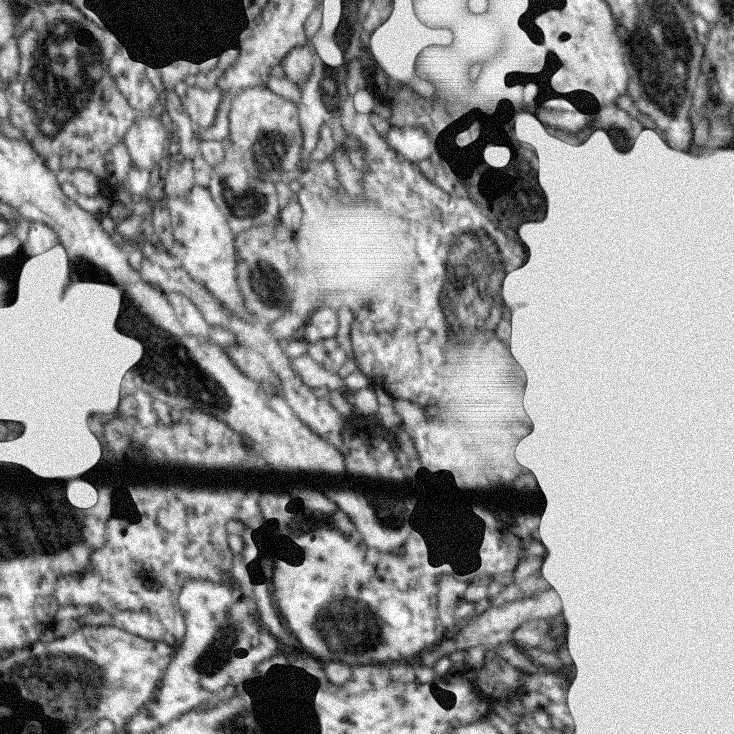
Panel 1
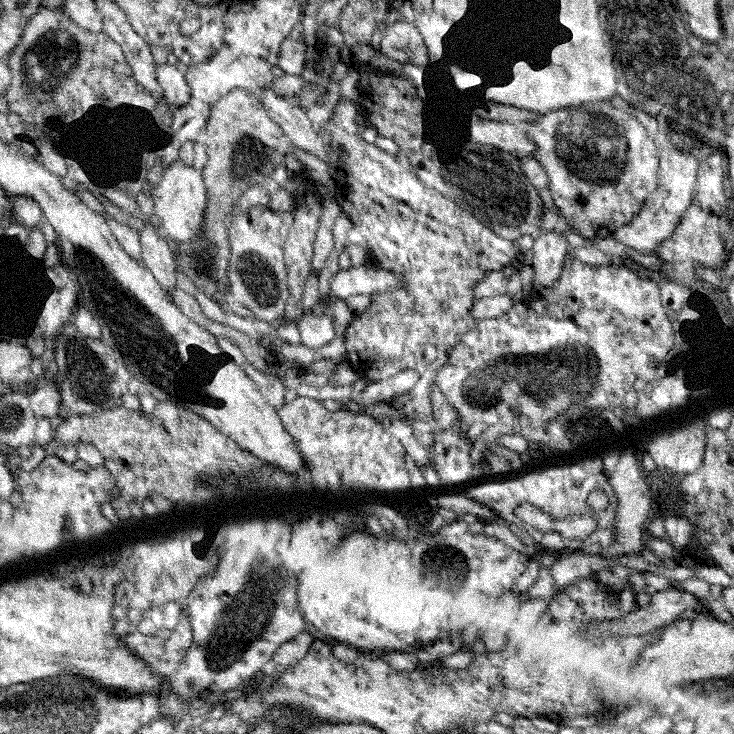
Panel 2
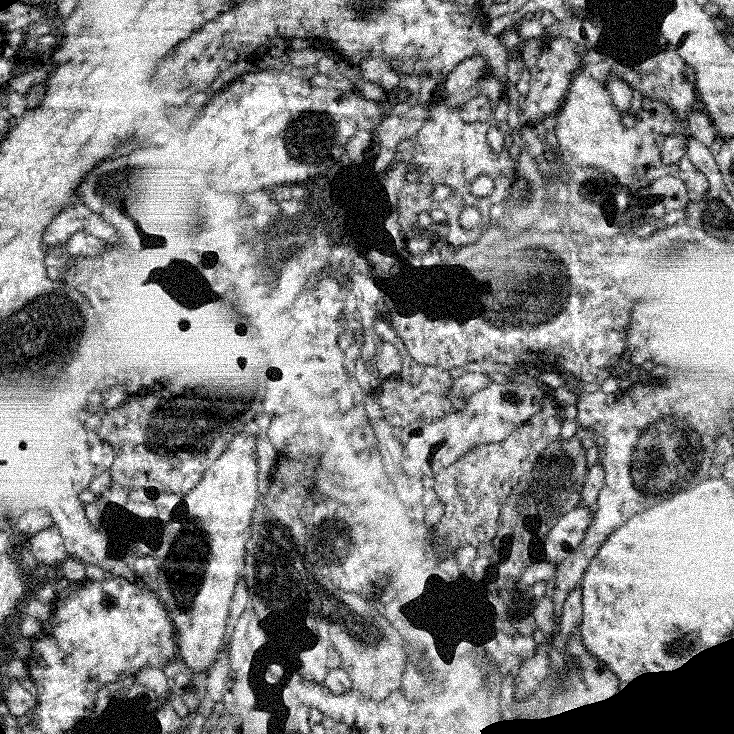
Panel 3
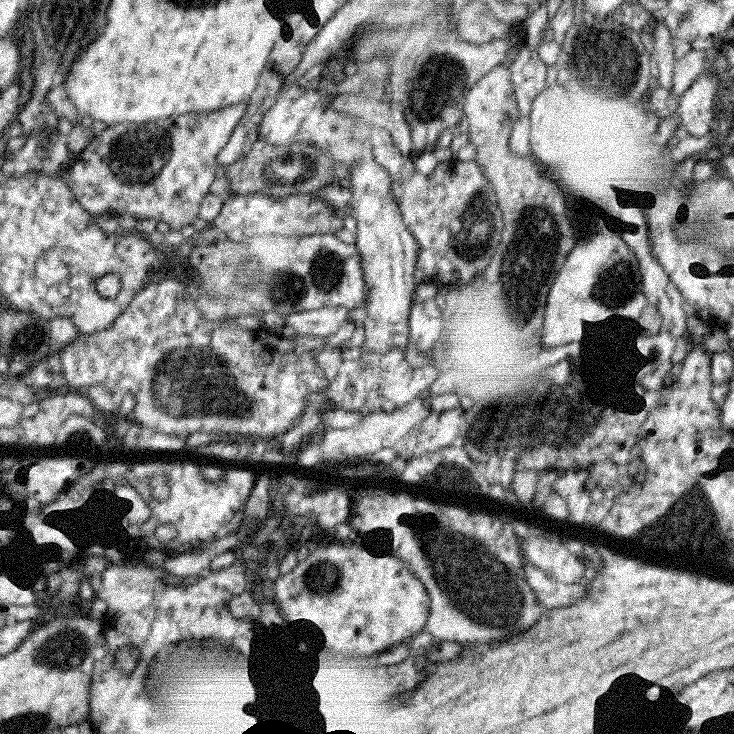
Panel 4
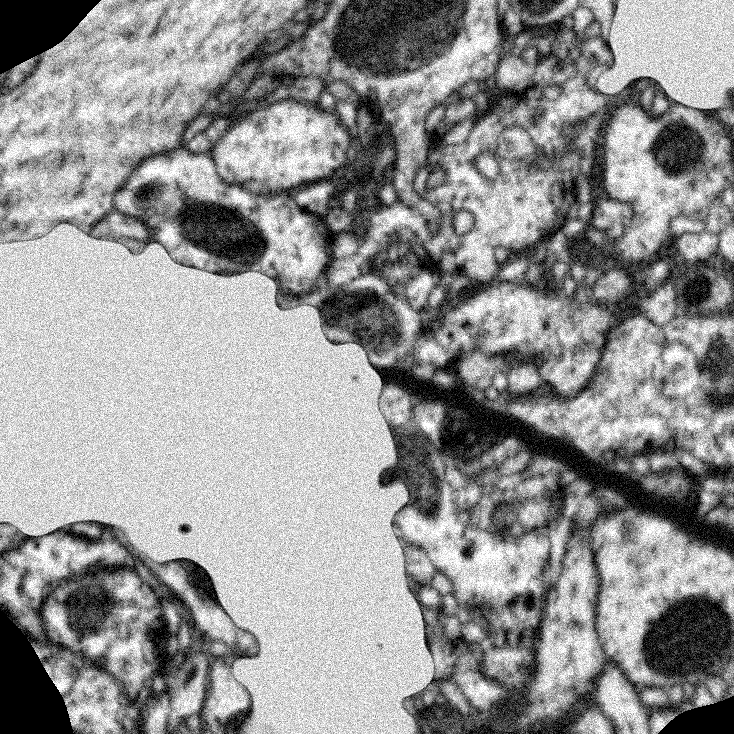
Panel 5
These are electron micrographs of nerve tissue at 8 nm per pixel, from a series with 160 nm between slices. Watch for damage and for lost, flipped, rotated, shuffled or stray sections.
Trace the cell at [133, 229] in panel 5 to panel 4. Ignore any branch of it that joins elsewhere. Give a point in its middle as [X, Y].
[551, 596]

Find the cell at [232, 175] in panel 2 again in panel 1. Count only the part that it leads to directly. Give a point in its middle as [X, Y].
[267, 128]

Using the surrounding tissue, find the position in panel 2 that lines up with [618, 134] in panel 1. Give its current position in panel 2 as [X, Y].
[607, 136]

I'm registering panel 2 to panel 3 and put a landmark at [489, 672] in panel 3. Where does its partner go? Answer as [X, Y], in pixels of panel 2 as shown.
[324, 44]

